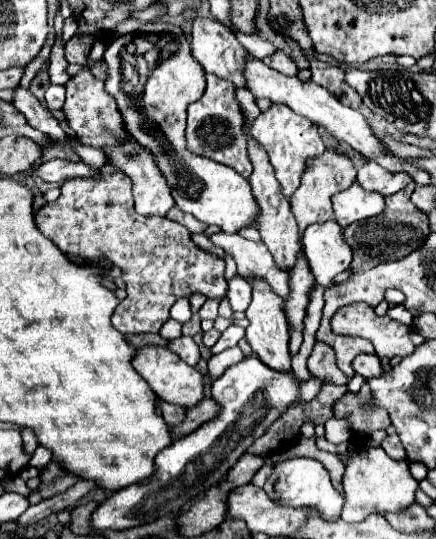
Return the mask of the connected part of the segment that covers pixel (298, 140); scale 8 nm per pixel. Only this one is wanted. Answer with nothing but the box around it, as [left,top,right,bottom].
[249,104,325,198]

